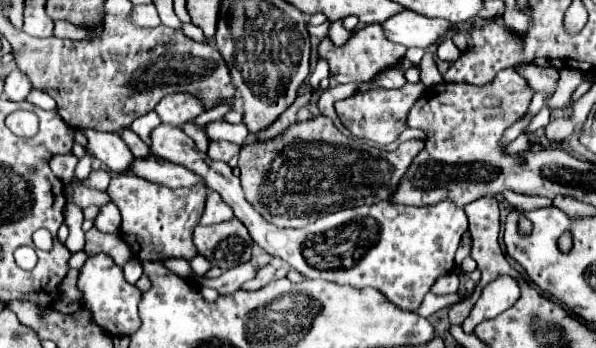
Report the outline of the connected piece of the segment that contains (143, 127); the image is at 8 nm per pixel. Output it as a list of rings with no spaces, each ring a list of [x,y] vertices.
[[[151,111],[151,113],[147,113],[147,115],[139,117],[139,119],[135,119],[130,125],[130,128],[147,144],[147,146],[150,146],[151,131],[153,131],[159,123],[161,123],[161,121],[159,121],[159,115],[157,115],[155,111]]]

